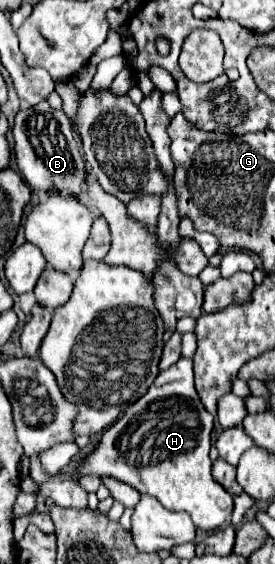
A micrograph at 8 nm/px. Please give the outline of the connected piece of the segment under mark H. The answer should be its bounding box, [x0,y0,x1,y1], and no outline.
[78,332,234,530]

